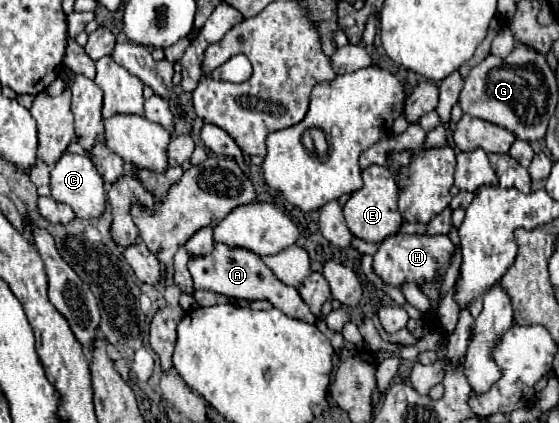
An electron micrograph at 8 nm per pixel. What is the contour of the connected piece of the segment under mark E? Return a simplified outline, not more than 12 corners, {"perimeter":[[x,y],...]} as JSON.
{"perimeter":[[362,170],[364,186],[344,204],[348,230],[366,242],[398,232],[396,176]]}

